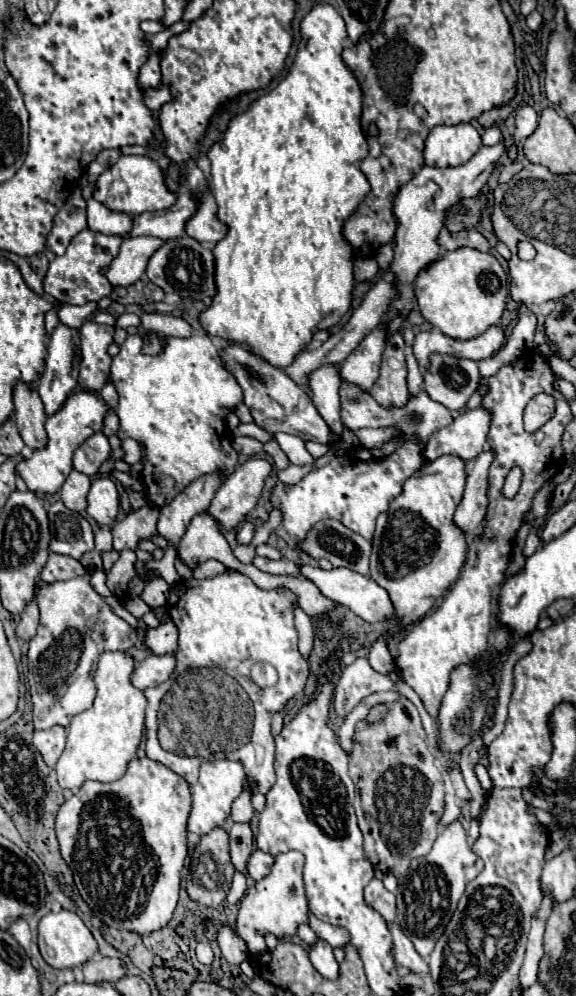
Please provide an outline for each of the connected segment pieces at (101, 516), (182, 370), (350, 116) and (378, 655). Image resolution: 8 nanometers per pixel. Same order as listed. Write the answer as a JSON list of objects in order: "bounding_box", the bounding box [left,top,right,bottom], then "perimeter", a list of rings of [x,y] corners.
[{"bounding_box":[86,476,120,526],"perimeter":[[[108,476],[96,478],[90,486],[90,492],[88,492],[86,512],[100,526],[112,526],[116,522],[118,508],[120,508],[120,500],[118,500],[116,484]]]},{"bounding_box":[112,334,242,508],"perimeter":[[[140,334],[128,336],[120,346],[120,352],[112,358],[112,382],[118,392],[116,414],[120,418],[118,436],[134,438],[146,446],[146,466],[140,472],[146,486],[146,498],[154,506],[162,508],[176,498],[190,482],[202,474],[222,470],[224,476],[234,472],[238,452],[232,448],[232,434],[226,428],[226,414],[242,402],[242,390],[230,372],[224,370],[220,352],[214,348],[206,334],[192,334],[190,338],[166,338],[166,346],[160,354],[144,354],[144,342]]]},{"bounding_box":[200,4,370,366],"perimeter":[[[318,4],[314,6],[300,22],[300,44],[296,58],[286,74],[284,80],[278,82],[274,90],[268,94],[256,98],[250,102],[248,110],[242,114],[236,114],[230,118],[228,128],[222,132],[220,142],[212,144],[208,150],[208,158],[212,162],[210,172],[210,190],[214,194],[214,200],[218,204],[218,218],[228,224],[228,234],[224,240],[220,240],[214,248],[214,260],[216,260],[216,296],[212,300],[212,306],[202,312],[200,322],[204,330],[210,336],[220,336],[230,342],[240,342],[252,348],[256,354],[260,354],[264,360],[268,360],[272,366],[288,366],[296,358],[296,354],[312,342],[312,336],[318,330],[332,328],[338,324],[338,320],[348,312],[350,300],[352,300],[352,288],[354,288],[354,276],[352,276],[352,248],[342,236],[342,226],[346,218],[356,210],[356,206],[364,200],[364,196],[370,192],[370,184],[366,176],[360,170],[360,162],[368,156],[368,144],[360,128],[360,114],[362,114],[362,90],[356,82],[356,76],[342,60],[346,40],[346,24],[342,16],[330,6],[330,4]]]},{"bounding_box":[368,640,394,674],"perimeter":[[[384,640],[376,642],[376,644],[370,648],[368,660],[370,660],[372,668],[374,668],[376,672],[380,672],[380,674],[390,674],[390,672],[394,670],[394,660],[392,660],[392,656],[390,656]]]}]

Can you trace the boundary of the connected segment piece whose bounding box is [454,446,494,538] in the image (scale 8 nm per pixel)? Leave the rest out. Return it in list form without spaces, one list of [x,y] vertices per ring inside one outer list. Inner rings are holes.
[[[486,446],[476,460],[468,466],[468,478],[466,478],[466,490],[464,498],[454,514],[454,522],[468,534],[474,532],[474,528],[484,520],[486,508],[488,508],[488,468],[494,460],[492,448]]]

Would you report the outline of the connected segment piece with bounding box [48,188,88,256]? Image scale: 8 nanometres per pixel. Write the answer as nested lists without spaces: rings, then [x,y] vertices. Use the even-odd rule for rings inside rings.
[[[76,188],[70,194],[68,202],[62,206],[60,214],[56,214],[54,218],[54,226],[48,236],[48,248],[54,254],[62,256],[64,250],[68,248],[68,242],[86,226],[88,226],[86,224],[86,200],[82,198],[80,188]]]

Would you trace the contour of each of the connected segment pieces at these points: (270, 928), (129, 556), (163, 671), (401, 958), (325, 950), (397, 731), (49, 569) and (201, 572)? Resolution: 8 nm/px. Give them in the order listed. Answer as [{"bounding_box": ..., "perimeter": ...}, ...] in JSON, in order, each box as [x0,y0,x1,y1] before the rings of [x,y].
[{"bounding_box":[236,850,308,954],"perimeter":[[[296,850],[282,852],[274,858],[274,866],[270,874],[246,890],[244,898],[240,900],[236,928],[238,934],[246,940],[250,954],[260,954],[268,950],[264,942],[266,932],[274,934],[276,938],[284,938],[284,936],[294,936],[300,924],[308,924],[308,916],[306,916],[308,900],[304,892],[302,868],[304,868],[304,854]]]},{"bounding_box":[106,550,136,596],"perimeter":[[[122,550],[122,552],[120,552],[120,560],[118,560],[118,562],[112,566],[112,570],[108,572],[106,584],[108,584],[108,588],[110,588],[116,596],[120,596],[122,592],[126,594],[128,582],[130,582],[130,580],[134,578],[134,574],[136,574],[134,564],[136,564],[136,554],[134,554],[134,550]]]},{"bounding_box":[132,654,176,690],"perimeter":[[[174,654],[148,656],[146,660],[142,660],[136,666],[136,670],[132,674],[132,684],[140,690],[158,686],[170,678],[174,668],[176,668],[176,656]]]},{"bounding_box":[390,922,428,976],"perimeter":[[[394,922],[390,926],[390,932],[394,936],[394,958],[400,966],[410,968],[414,974],[426,976],[428,974],[428,964],[422,960],[422,956],[416,952],[414,944],[410,942],[410,938],[400,930],[400,926]]]},{"bounding_box":[308,940,338,980],"perimeter":[[[316,940],[314,946],[310,946],[308,950],[308,956],[310,956],[310,962],[312,966],[328,980],[334,980],[338,976],[338,962],[332,954],[332,946],[326,942],[326,940]]]},{"bounding_box":[348,698,444,876],"perimeter":[[[408,698],[396,700],[380,722],[360,720],[356,724],[348,774],[356,784],[354,808],[358,826],[364,836],[364,856],[372,862],[374,870],[394,876],[406,874],[410,862],[418,856],[428,854],[428,850],[432,848],[440,832],[438,822],[444,812],[444,776],[436,756],[432,756],[426,746],[426,732],[422,728],[418,708]]]},{"bounding_box":[40,552,86,582],"perimeter":[[[50,552],[48,562],[40,576],[44,582],[58,582],[58,580],[70,580],[76,576],[84,576],[84,574],[86,574],[86,568],[80,564],[80,560]]]},{"bounding_box":[194,560,226,578],"perimeter":[[[208,560],[206,564],[200,564],[194,568],[194,578],[214,578],[218,574],[222,574],[226,568],[216,562],[216,560]]]}]

